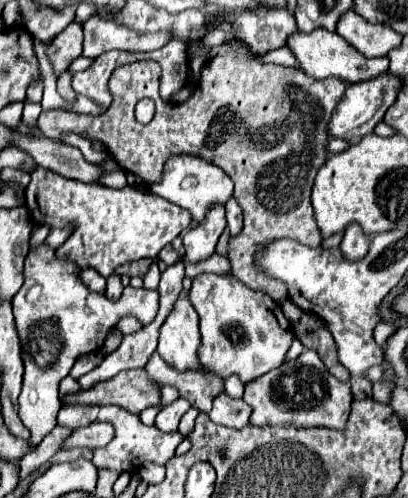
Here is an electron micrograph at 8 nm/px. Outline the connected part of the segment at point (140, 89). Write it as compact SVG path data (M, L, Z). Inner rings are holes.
M232 52L224 56L210 58L202 70L198 86L191 96L182 104L171 104L162 100L159 90L152 94L152 85L160 84L160 65L154 61L134 62L126 64L120 70L116 70L110 78L110 90L114 96L112 106L102 116L78 116L64 110L50 110L42 112L38 118L38 128L48 140L62 142L62 134L72 132L78 136L84 136L90 142L100 142L108 154L116 160L116 164L124 172L132 172L146 182L160 180L160 172L164 168L164 162L172 154L192 154L202 156L204 160L214 160L216 166L222 166L224 170L230 170L230 178L236 186L234 196L240 200L240 206L244 210L244 228L238 236L230 238L228 244L228 258L232 262L234 276L250 286L252 290L260 290L268 294L274 302L282 304L288 300L288 288L282 280L276 278L264 278L260 274L260 268L256 266L256 254L266 244L266 240L272 238L294 238L306 246L320 246L320 230L314 220L314 210L310 204L310 192L314 184L314 176L318 168L326 160L326 124L340 102L340 96L344 94L344 84L340 80L312 80L302 70L284 68L276 64L266 64L260 60L250 60L246 56L234 56ZM143 98L153 99L156 104L156 114L150 124L140 124L134 118L134 106Z

